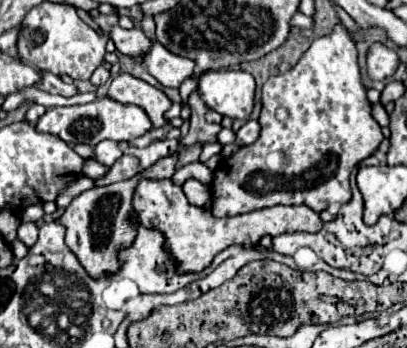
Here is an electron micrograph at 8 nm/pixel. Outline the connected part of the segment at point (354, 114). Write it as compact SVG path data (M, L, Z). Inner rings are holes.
M338 22L330 34L314 40L292 70L278 76L270 76L266 80L262 88L262 112L258 122L262 126L260 138L250 146L242 146L230 158L222 158L218 168L214 170L214 216L238 216L276 204L304 204L314 212L322 212L334 202L346 204L352 198L348 180L350 172L364 158L372 156L378 150L384 136L380 132L378 122L370 114L366 88L360 82L356 42L352 40L344 24ZM278 106L288 110L288 118L284 122L276 120Z

